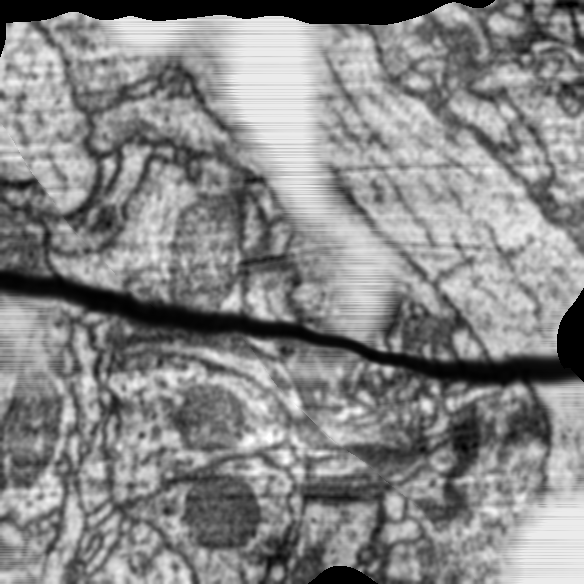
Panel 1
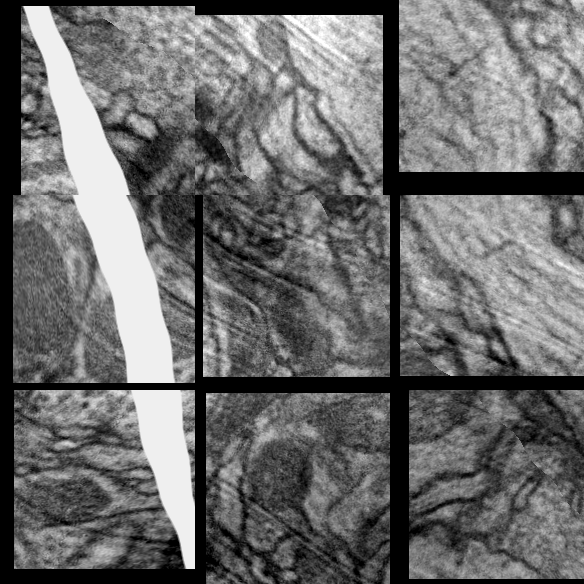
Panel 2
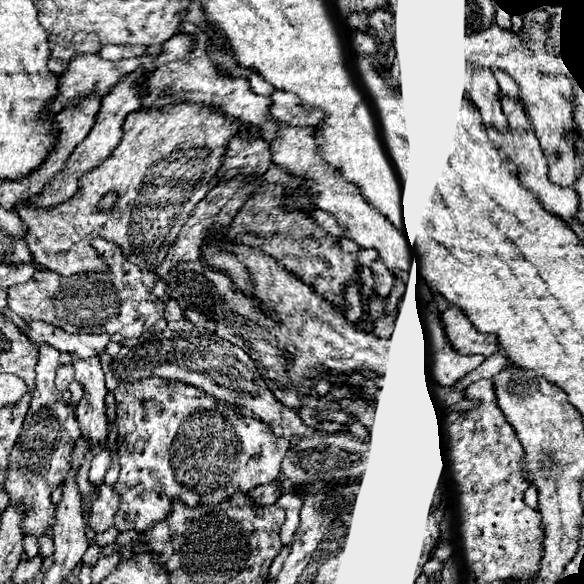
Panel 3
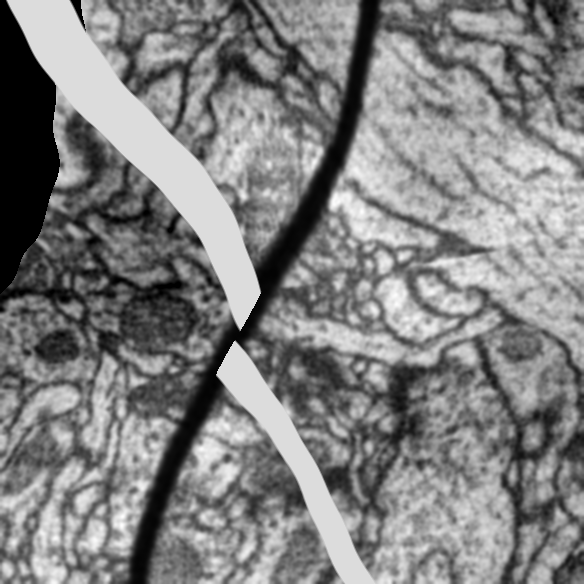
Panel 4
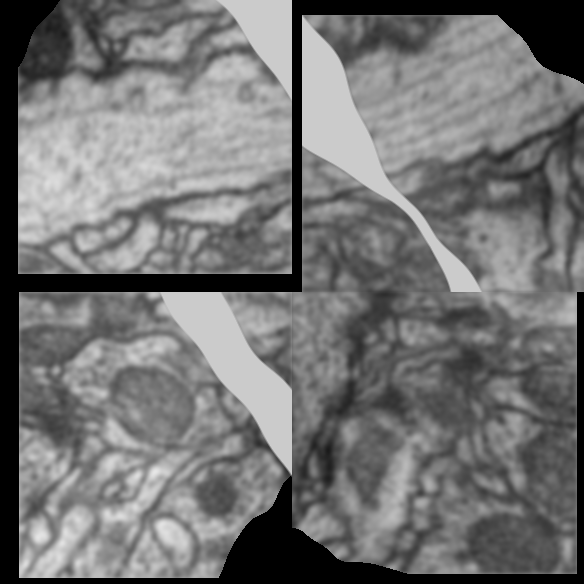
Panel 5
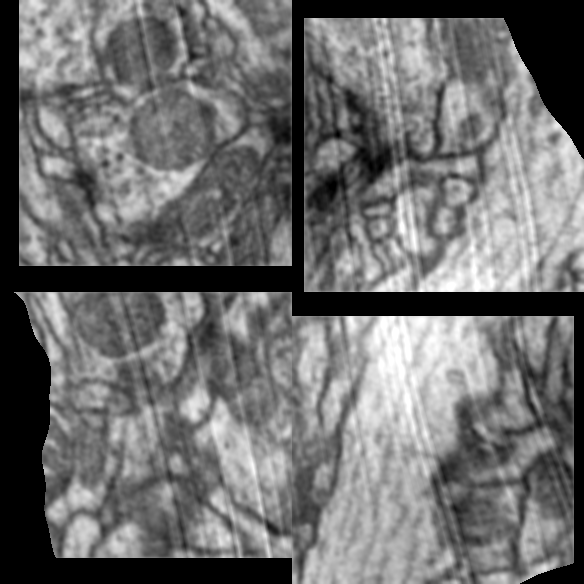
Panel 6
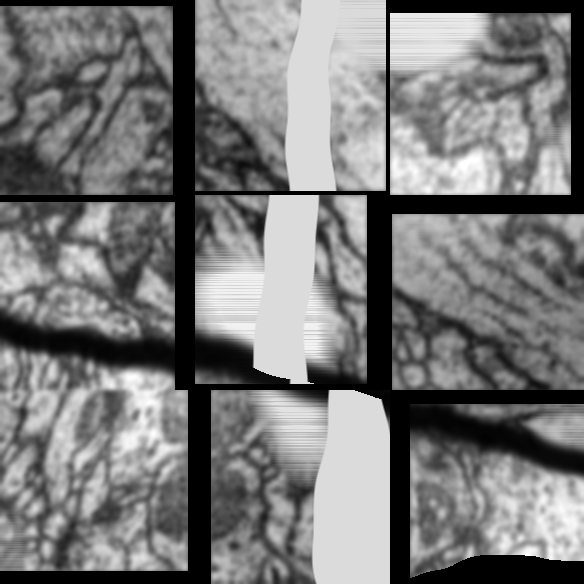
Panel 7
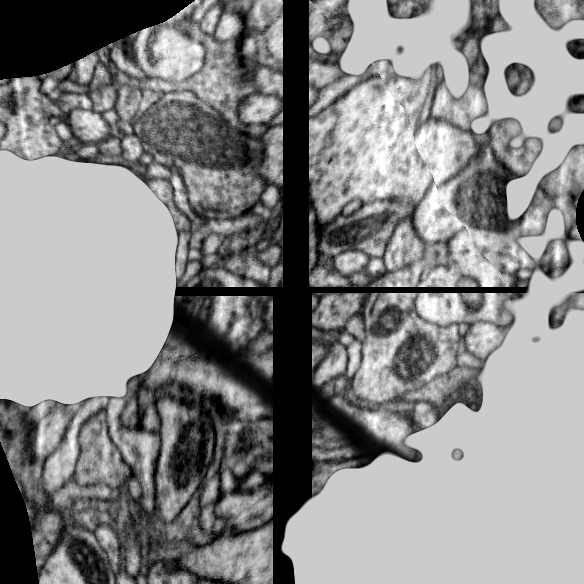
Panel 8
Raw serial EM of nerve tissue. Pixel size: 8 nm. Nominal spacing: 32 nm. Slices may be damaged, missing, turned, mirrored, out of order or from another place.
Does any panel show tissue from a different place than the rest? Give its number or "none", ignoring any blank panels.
8

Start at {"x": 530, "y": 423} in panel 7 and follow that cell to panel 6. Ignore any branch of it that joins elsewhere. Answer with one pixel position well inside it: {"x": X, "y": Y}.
{"x": 463, "y": 99}

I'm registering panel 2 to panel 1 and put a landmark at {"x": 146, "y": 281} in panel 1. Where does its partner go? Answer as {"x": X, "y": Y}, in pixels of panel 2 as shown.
{"x": 350, "y": 474}

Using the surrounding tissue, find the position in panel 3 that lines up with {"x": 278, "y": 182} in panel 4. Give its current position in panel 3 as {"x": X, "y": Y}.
{"x": 180, "y": 177}

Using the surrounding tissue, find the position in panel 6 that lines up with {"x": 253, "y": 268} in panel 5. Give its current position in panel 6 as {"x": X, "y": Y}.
{"x": 316, "y": 283}

